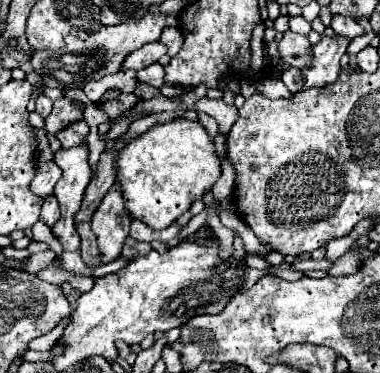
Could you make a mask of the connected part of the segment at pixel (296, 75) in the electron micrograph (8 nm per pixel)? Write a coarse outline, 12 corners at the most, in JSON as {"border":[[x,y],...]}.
{"border":[[324,36],[312,46],[308,68],[288,68],[290,92],[322,88],[338,80],[350,40]]}

